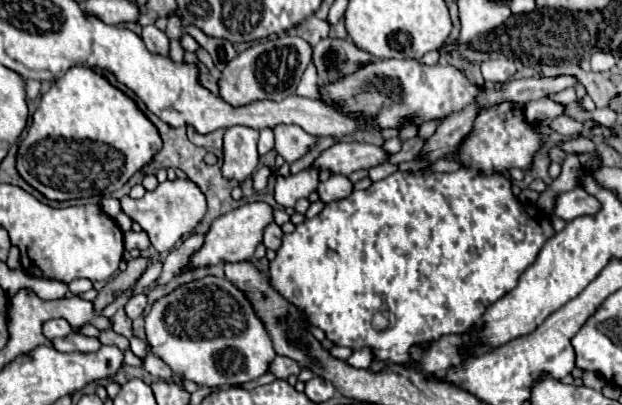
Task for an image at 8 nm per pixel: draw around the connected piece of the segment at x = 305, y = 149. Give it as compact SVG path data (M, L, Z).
M278 124L274 128L274 138L276 152L290 164L306 156L318 144L318 136L306 134L300 126L294 124Z

